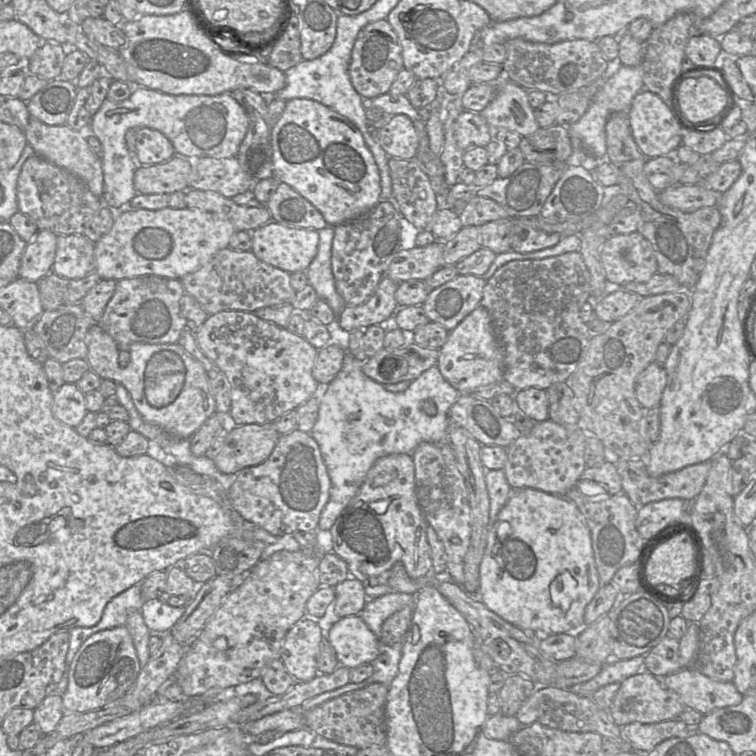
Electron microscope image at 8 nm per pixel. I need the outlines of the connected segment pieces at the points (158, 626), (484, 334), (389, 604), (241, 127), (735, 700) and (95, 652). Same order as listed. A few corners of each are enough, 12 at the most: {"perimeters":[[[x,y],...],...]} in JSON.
{"perimeters":[[[164,598],[144,602],[141,614],[150,632],[169,633],[185,607]],[[476,307],[439,349],[460,394],[503,380],[502,346]],[[390,593],[368,599],[358,615],[380,639],[384,621],[405,607],[415,595]],[[134,87],[105,99],[102,145],[102,200],[129,205],[138,167],[130,128],[163,133],[187,159],[236,157],[249,128],[231,92]],[[695,668],[659,678],[686,709],[703,715],[738,705],[732,681],[711,679]],[[126,626],[99,631],[75,654],[65,713],[105,708],[140,673]]]}

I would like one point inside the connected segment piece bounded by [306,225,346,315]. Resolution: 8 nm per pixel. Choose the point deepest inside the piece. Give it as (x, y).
(319, 273)

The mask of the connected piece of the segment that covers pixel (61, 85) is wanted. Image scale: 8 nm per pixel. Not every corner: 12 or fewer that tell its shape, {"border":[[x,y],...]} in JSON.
{"border":[[54,79],[27,101],[31,118],[64,125],[75,81]]}

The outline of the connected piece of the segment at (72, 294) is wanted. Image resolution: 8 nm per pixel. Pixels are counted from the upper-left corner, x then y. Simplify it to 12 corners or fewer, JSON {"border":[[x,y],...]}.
{"border":[[52,271],[37,282],[44,311],[79,303],[101,281]]}

